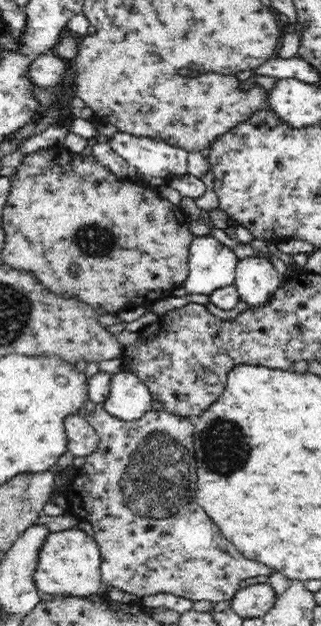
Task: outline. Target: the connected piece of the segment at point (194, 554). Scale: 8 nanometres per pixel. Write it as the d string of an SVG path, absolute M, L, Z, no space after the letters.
M98 407L85 416L85 420L96 430L100 438L99 446L89 456L85 457L85 463L80 466L72 477L68 488L65 490L67 512L81 521L89 522L94 530L94 539L98 542L102 563L101 586L103 590L109 586L119 590L136 594L138 601L144 596L166 592L175 596L182 596L187 600L207 600L207 602L225 602L231 600L240 589L239 584L251 576L269 576L275 572L270 566L263 565L256 560L249 559L237 550L231 541L222 536L221 529L210 519L199 506L196 497L196 450L194 448L194 425L188 417L173 414L167 410L151 410L141 418L126 421L109 414L105 409Z

